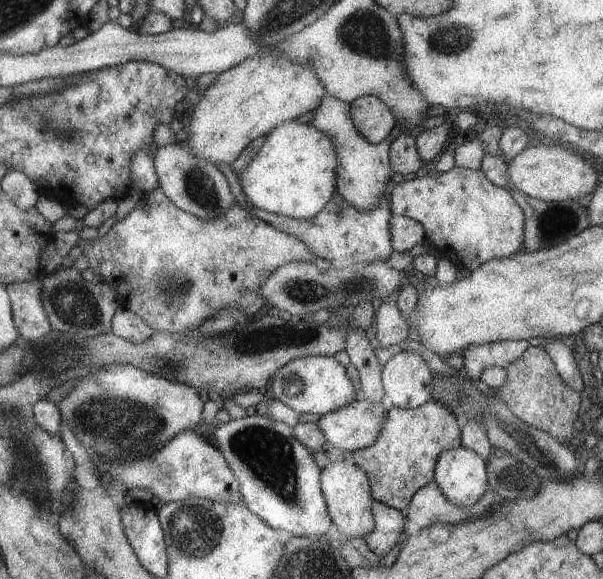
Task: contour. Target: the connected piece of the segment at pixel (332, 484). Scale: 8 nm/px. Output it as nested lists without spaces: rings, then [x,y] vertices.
[[[344,458],[323,467],[320,474],[320,489],[325,495],[329,517],[333,519],[333,524],[339,533],[345,534],[348,539],[363,538],[371,533],[371,529],[373,529],[371,511],[373,499],[368,477],[354,462],[349,458]]]

